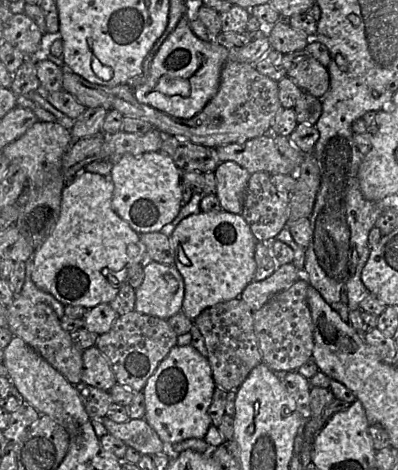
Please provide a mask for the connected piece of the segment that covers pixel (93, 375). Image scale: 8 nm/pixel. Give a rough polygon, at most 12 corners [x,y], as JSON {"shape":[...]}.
{"shape":[[96,345],[82,353],[81,382],[103,391],[117,384]]}

